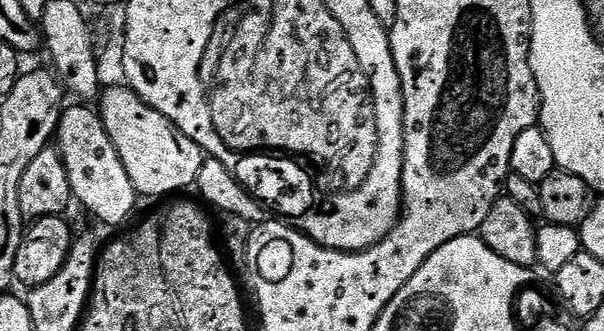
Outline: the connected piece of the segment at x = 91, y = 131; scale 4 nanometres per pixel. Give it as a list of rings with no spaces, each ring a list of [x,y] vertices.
[[[75,103],[75,108],[67,107],[62,113],[56,133],[56,147],[62,153],[62,161],[68,170],[68,182],[75,201],[78,200],[98,220],[106,224],[122,224],[134,212],[134,203],[140,200],[138,192],[108,138],[101,115],[85,103]]]

